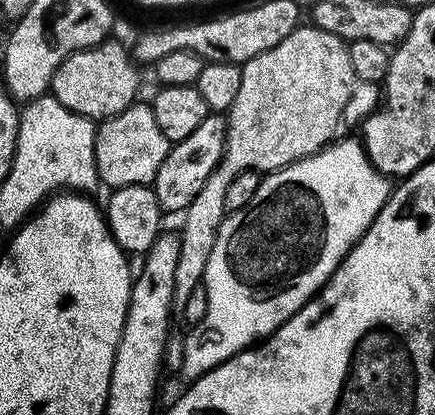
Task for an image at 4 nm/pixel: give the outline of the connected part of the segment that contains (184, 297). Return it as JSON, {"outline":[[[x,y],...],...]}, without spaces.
{"outline":[[[298,26],[286,38],[282,38],[282,42],[278,42],[278,46],[274,46],[270,50],[266,50],[262,54],[258,54],[254,58],[250,58],[244,65],[242,65],[242,83],[238,90],[238,95],[234,97],[234,106],[230,106],[226,113],[228,121],[228,133],[226,134],[226,146],[222,158],[218,162],[218,166],[214,170],[214,174],[210,174],[210,178],[206,178],[206,182],[202,185],[202,190],[198,190],[194,202],[190,202],[190,206],[182,213],[182,220],[184,225],[178,228],[178,235],[180,237],[180,245],[178,246],[178,267],[174,273],[174,294],[172,295],[172,311],[173,313],[183,313],[186,301],[190,299],[190,293],[193,292],[194,286],[202,283],[204,275],[206,274],[206,262],[210,262],[210,254],[214,250],[214,242],[218,242],[218,230],[222,226],[224,217],[226,215],[224,207],[226,206],[226,190],[230,187],[230,182],[234,182],[234,178],[238,178],[238,174],[243,172],[259,172],[267,174],[270,172],[277,172],[280,168],[290,166],[299,160],[305,160],[308,156],[312,156],[319,152],[322,148],[327,148],[329,144],[347,137],[348,132],[355,129],[357,126],[364,123],[364,119],[369,116],[378,106],[378,88],[377,85],[370,82],[362,82],[362,78],[358,78],[358,74],[354,74],[354,69],[350,66],[350,54],[348,53],[348,44],[332,33],[327,33],[315,26]]]}

